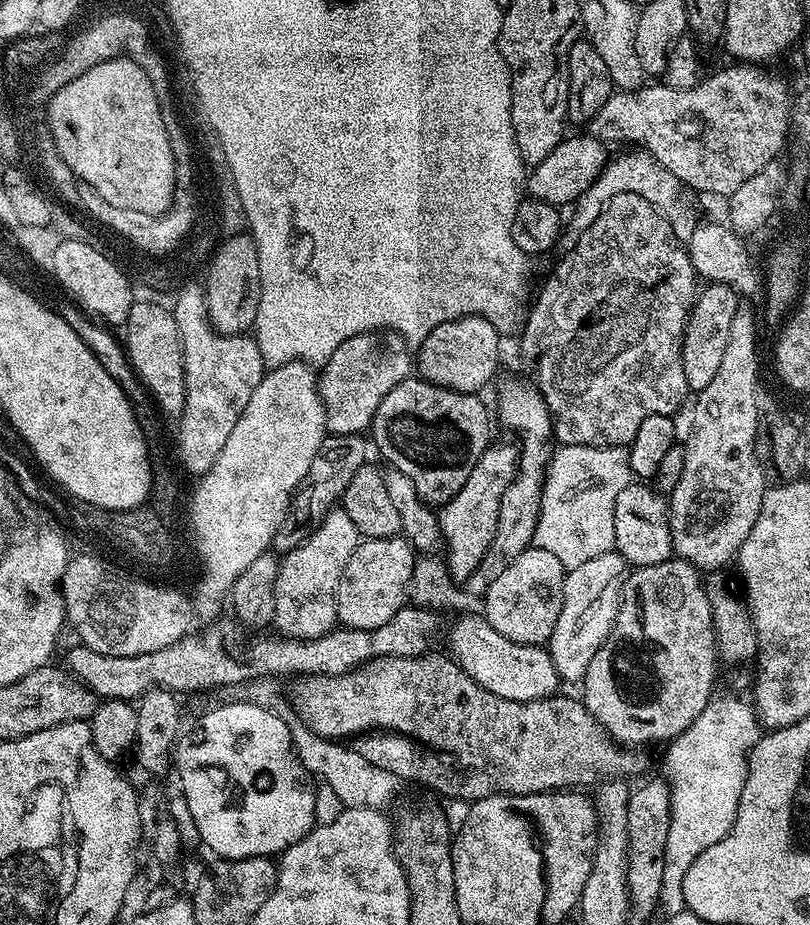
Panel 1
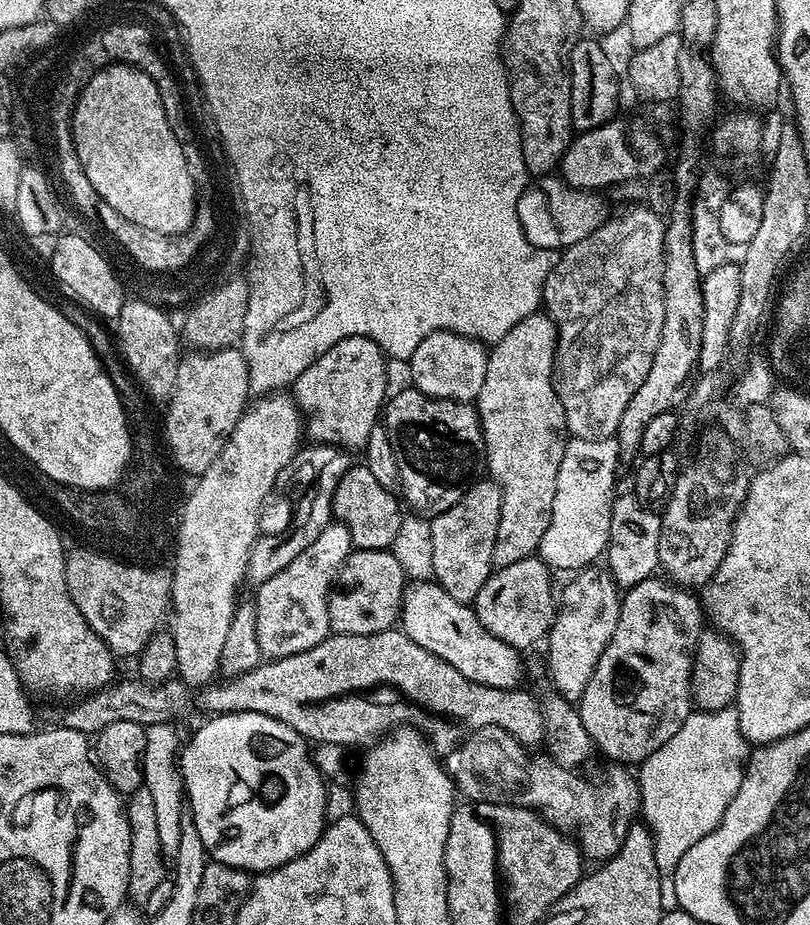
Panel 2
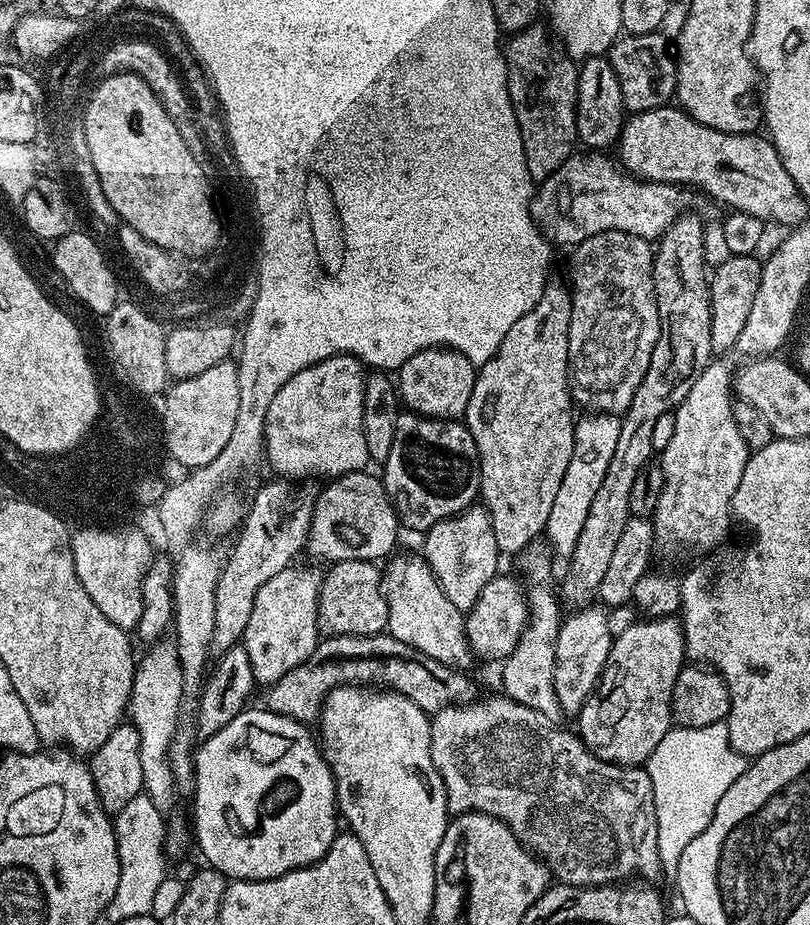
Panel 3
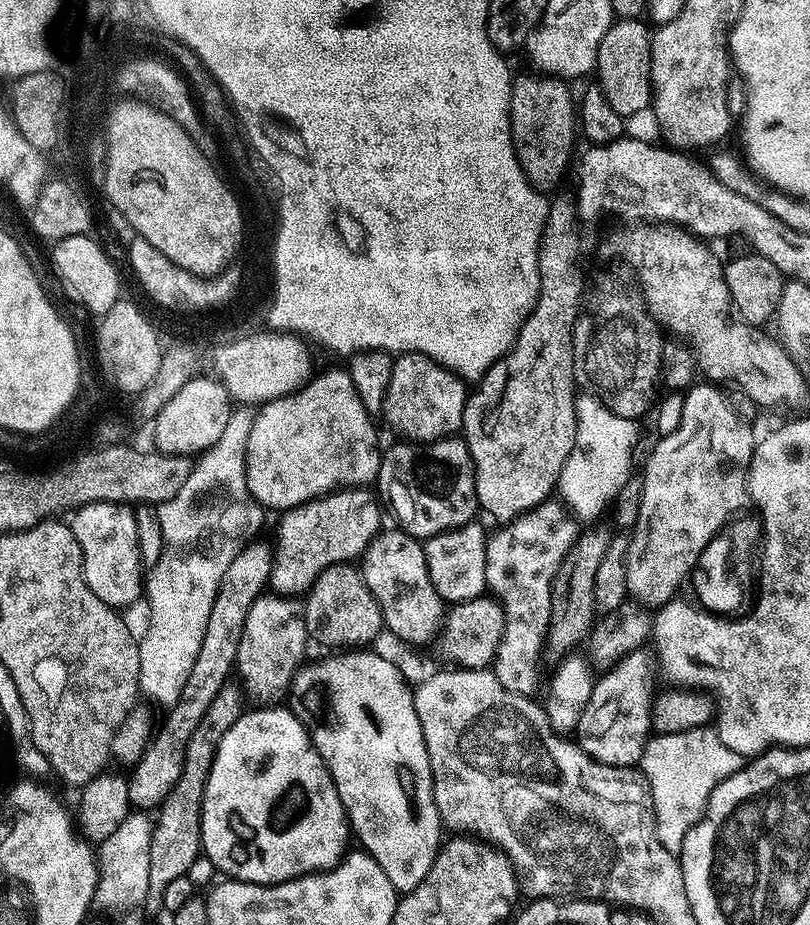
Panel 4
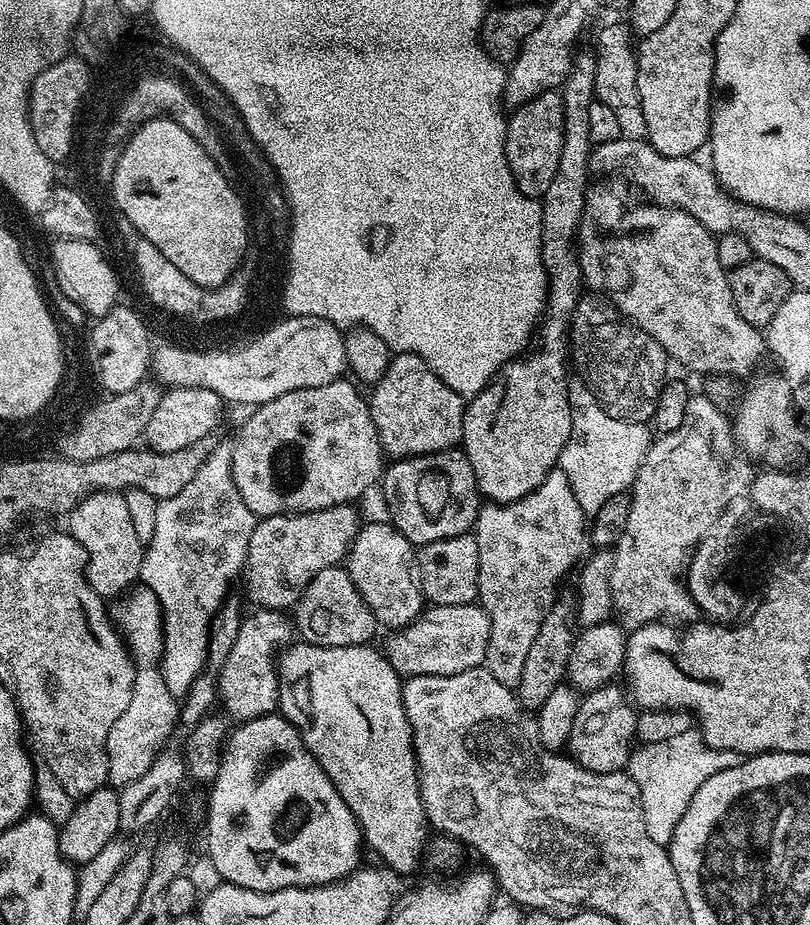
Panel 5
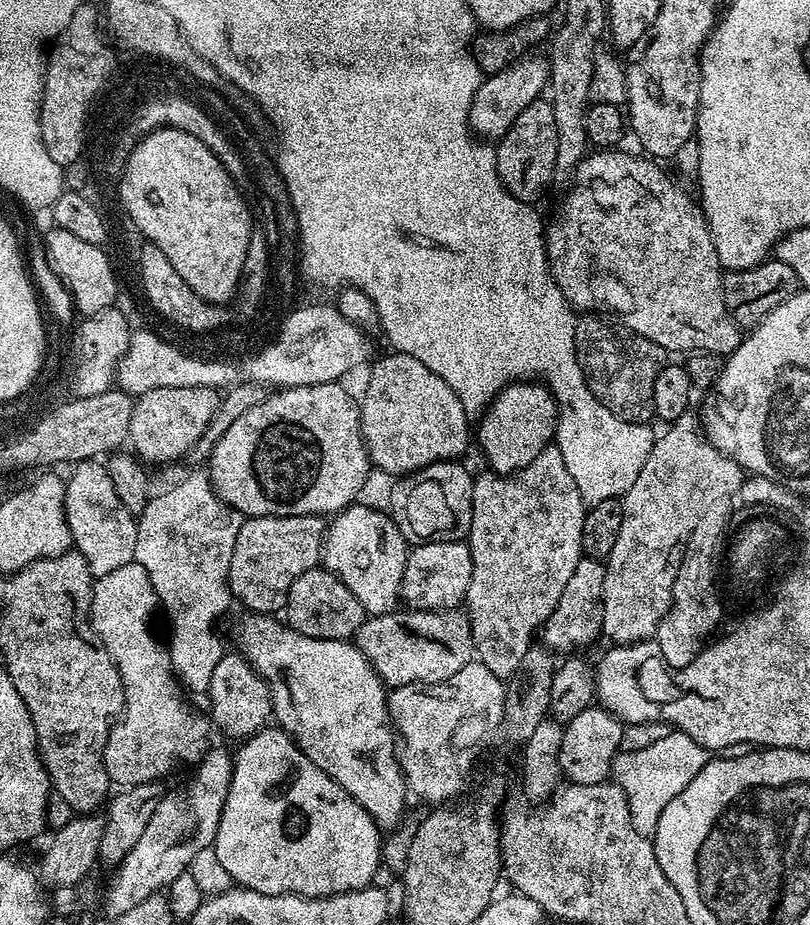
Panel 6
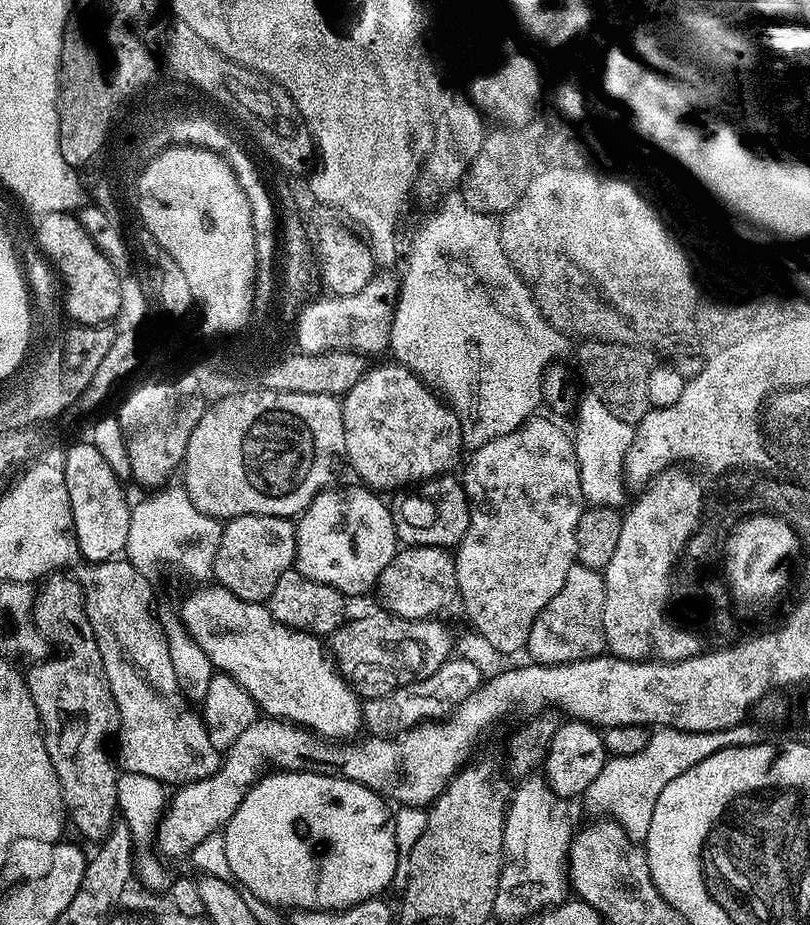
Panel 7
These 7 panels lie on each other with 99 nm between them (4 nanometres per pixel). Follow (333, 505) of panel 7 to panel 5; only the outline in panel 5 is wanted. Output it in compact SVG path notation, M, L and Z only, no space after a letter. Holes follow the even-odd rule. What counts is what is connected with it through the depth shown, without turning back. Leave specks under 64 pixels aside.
M391 522L385 524L365 523L360 533L352 539L352 545L348 548L346 567L354 586L362 594L366 606L374 614L377 625L388 627L388 630L404 628L411 620L420 619L426 608L424 593L421 592L417 573L414 571L414 546Z

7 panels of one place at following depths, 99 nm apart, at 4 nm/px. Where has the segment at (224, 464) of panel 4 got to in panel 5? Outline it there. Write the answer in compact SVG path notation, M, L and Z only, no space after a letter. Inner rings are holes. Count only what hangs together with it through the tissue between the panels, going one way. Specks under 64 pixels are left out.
M222 442L214 449L206 458L206 462L202 466L202 470L198 470L198 474L194 474L194 478L190 478L190 482L186 482L186 486L182 490L178 490L178 494L174 494L170 498L160 501L158 506L158 518L154 525L154 538L150 538L144 550L144 557L140 563L139 579L145 586L152 591L158 598L160 603L160 611L162 613L162 627L164 630L164 655L160 662L160 672L164 676L166 686L172 691L173 696L183 698L188 695L190 686L200 677L200 673L205 671L208 664L208 640L212 633L212 620L215 619L220 607L223 606L225 600L229 599L230 592L228 587L232 584L232 579L241 575L244 567L244 559L248 553L248 543L250 536L254 534L256 529L257 516L250 510L250 506L246 506L246 502L242 500L242 494L238 494L238 486L232 477L232 444Z

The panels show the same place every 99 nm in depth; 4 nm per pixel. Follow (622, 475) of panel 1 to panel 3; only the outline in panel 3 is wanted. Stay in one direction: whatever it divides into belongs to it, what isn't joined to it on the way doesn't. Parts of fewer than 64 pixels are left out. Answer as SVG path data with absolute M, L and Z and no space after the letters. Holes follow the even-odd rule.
M584 415L588 416L579 417L574 438L574 454L570 458L570 466L566 466L562 486L558 486L558 494L554 497L554 510L550 510L546 529L547 543L553 553L561 558L571 556L574 548L578 546L578 536L582 534L582 526L586 526L586 514L590 514L590 502L594 502L594 493L606 475L606 466L610 466L614 445L618 442L619 415Z

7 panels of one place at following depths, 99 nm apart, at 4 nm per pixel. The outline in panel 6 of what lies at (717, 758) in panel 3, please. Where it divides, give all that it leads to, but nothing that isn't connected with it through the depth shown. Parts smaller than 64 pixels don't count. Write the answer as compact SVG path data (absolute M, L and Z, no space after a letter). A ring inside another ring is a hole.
M673 730L666 738L646 746L646 750L617 752L612 763L611 779L626 794L634 826L643 836L655 836L658 820L662 818L666 806L670 806L670 802L674 802L674 798L678 798L690 782L694 782L697 774L708 765L709 759L709 749L679 730Z

